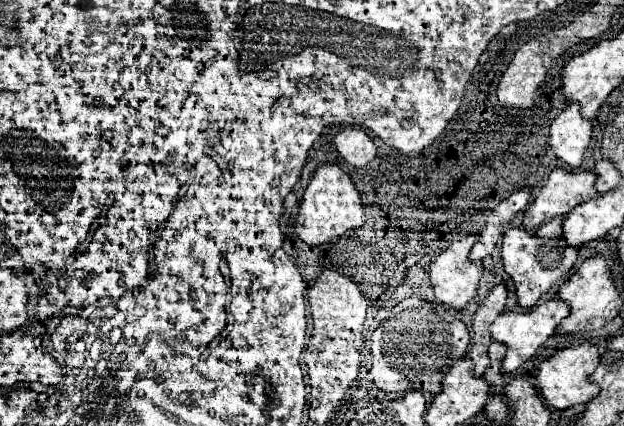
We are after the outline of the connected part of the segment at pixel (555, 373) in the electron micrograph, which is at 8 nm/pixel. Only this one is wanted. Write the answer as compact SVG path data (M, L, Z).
M583 341L567 349L559 349L553 357L543 361L543 365L539 367L537 389L545 399L545 403L555 409L567 409L579 403L589 403L599 393L599 387L589 379L597 369L597 365L599 365L599 351L589 341Z

